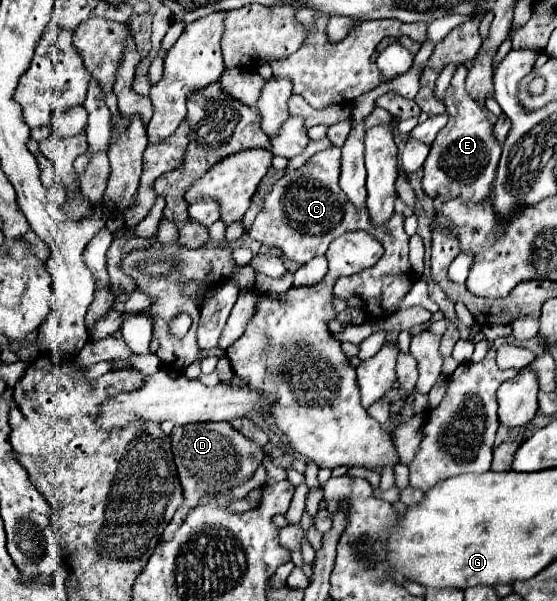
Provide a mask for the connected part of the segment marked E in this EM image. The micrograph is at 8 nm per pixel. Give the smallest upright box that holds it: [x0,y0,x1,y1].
[422,65,502,205]

